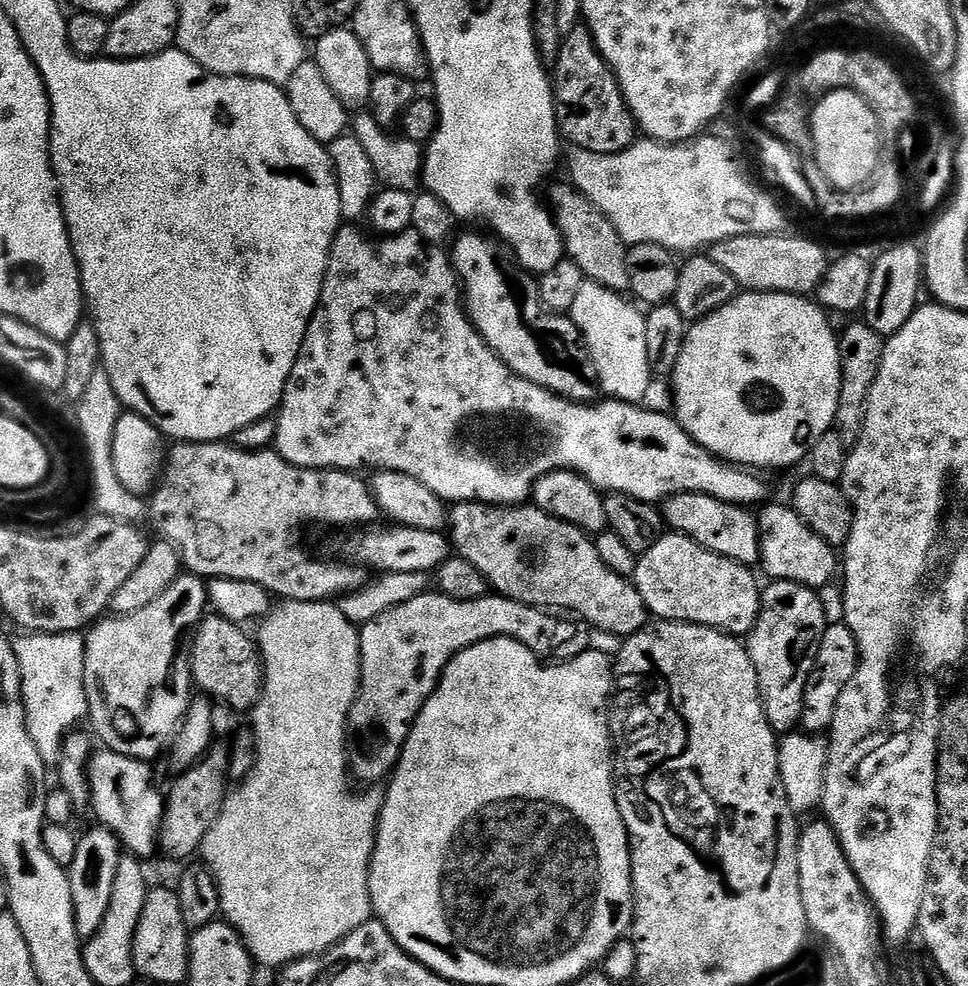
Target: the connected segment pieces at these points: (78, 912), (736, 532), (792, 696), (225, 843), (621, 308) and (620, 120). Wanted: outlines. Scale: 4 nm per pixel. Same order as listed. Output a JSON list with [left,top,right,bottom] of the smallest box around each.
[[68,826,122,941],[662,492,760,565],[746,580,830,734],[199,600,384,966],[570,282,654,404],[551,24,636,156]]

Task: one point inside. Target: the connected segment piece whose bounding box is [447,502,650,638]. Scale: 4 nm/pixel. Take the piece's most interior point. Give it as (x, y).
(527, 555)

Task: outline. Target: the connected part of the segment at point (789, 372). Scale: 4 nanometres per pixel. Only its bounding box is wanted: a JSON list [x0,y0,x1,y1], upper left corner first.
[670,291,840,470]

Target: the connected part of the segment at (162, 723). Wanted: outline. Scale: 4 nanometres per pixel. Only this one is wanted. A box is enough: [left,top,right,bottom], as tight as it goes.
[84,574,209,762]

